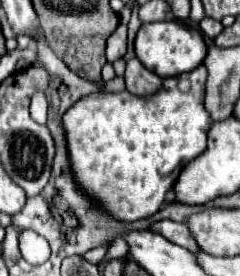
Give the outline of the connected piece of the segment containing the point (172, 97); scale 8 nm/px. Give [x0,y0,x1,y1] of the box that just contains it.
[64,65,212,221]

